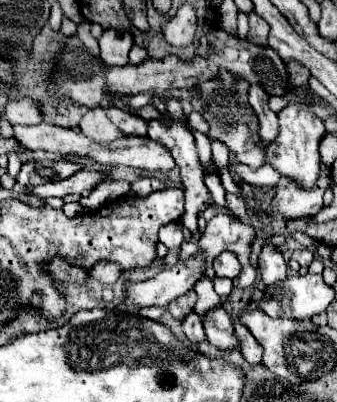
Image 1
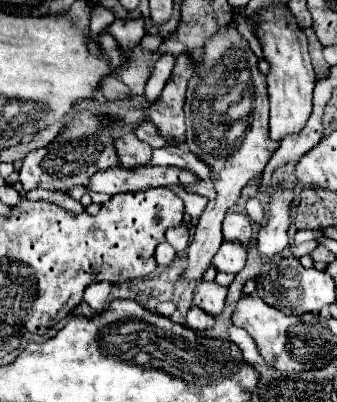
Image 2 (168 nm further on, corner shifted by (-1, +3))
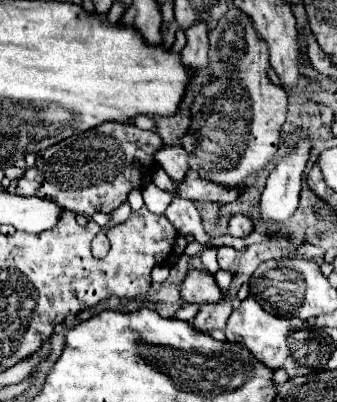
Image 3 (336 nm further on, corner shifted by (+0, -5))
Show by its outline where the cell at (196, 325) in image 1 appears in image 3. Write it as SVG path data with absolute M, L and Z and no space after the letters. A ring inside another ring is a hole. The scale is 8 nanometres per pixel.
M222 298L220 304L202 304L198 316L190 324L200 332L208 332L208 330L214 330L214 328L224 330L230 314L232 314L232 302Z

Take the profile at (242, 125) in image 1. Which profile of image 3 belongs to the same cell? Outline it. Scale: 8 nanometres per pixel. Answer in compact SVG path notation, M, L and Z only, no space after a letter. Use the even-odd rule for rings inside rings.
M232 4L228 16L210 30L210 68L214 80L192 106L192 126L182 138L188 164L202 178L222 186L242 186L274 160L286 116L286 92L268 78L268 44L256 36L252 18Z

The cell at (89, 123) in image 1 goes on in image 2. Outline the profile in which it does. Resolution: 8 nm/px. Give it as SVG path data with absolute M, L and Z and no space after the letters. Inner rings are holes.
M133 132L117 138L117 158L125 168L137 168L149 164L151 146L141 142Z

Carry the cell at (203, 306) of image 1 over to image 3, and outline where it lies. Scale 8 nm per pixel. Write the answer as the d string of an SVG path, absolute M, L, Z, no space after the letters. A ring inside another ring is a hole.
M208 248L202 252L202 262L204 262L204 268L210 272L210 274L216 274L220 270L220 266L216 264L216 248Z

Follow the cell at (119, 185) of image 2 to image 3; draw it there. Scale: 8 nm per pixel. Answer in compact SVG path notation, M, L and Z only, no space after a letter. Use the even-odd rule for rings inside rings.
M190 170L184 178L184 182L178 184L178 196L188 198L192 202L206 200L206 202L218 202L228 204L238 200L246 192L244 188L220 188L220 184L212 184L210 180L204 180L198 172Z

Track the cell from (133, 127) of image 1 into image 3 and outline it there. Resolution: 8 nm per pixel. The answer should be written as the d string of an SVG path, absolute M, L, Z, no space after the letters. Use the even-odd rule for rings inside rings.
M164 146L156 152L156 162L160 168L164 168L164 172L174 180L180 182L184 180L186 172L188 172L188 156L184 152L184 148L180 146Z

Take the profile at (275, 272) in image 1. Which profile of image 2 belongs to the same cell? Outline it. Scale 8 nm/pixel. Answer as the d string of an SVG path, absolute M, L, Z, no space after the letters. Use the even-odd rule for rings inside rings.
M287 190L271 194L269 218L267 218L267 224L259 230L259 236L257 236L257 250L263 258L279 256L289 246L287 228L289 228L291 198L293 198L293 194L287 192Z

